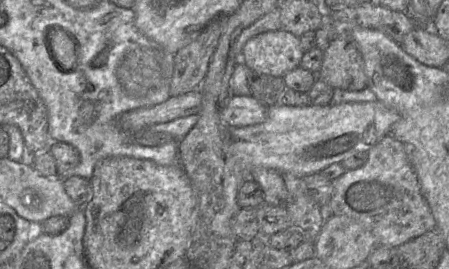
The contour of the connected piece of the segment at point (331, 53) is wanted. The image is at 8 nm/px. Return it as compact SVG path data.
M347 33L336 36L323 51L322 66L316 76L333 89L360 91L367 87L363 58Z

